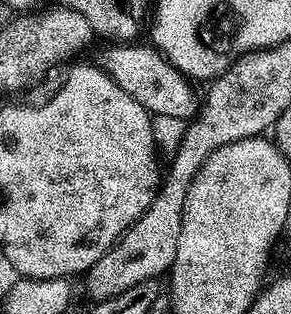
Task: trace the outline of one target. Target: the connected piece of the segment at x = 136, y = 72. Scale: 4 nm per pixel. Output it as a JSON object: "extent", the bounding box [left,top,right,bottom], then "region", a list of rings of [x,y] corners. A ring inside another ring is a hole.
{"extent":[100,44,200,121],"region":[[[107,44],[100,68],[116,82],[120,91],[128,91],[128,95],[132,95],[132,99],[136,99],[136,103],[154,117],[171,116],[182,121],[193,118],[200,109],[199,94],[198,97],[194,94],[195,86],[153,44],[138,44]]]}

